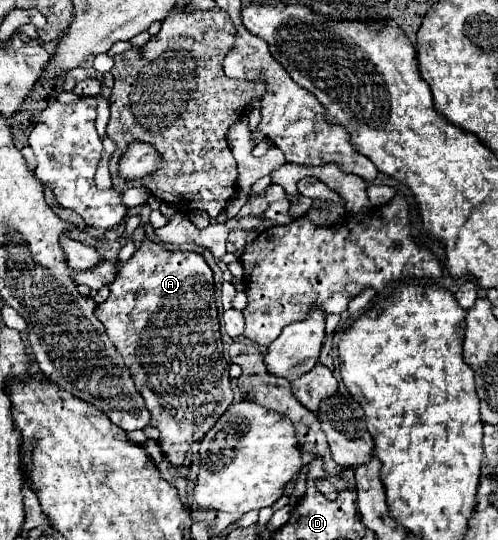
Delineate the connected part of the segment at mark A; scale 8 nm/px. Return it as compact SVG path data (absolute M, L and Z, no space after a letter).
M145 239L141 243L141 247L133 253L133 257L121 265L115 283L109 287L109 299L101 305L97 305L97 319L105 325L105 331L111 339L111 343L117 347L117 351L123 355L127 367L131 369L133 381L137 385L137 391L143 395L145 405L151 413L151 425L157 427L161 431L161 451L163 455L169 459L169 463L173 465L181 465L191 443L193 441L201 441L205 437L205 433L217 423L217 419L227 411L227 407L233 401L233 391L231 391L231 383L229 383L229 363L223 357L223 343L221 343L221 333L219 333L219 319L217 319L217 305L215 305L215 285L213 285L213 271L209 269L209 265L205 263L205 259L199 253L183 253L183 251L165 251L161 245Z

